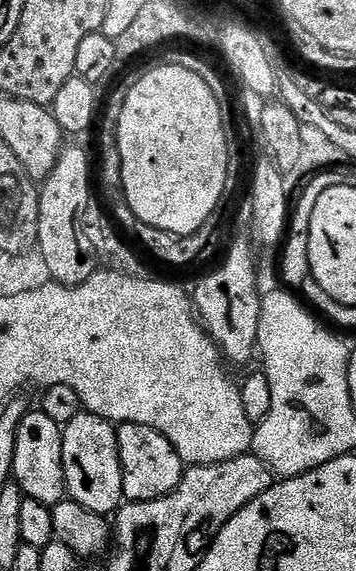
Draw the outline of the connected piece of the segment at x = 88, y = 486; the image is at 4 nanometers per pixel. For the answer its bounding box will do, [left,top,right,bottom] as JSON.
[61,410,123,517]

